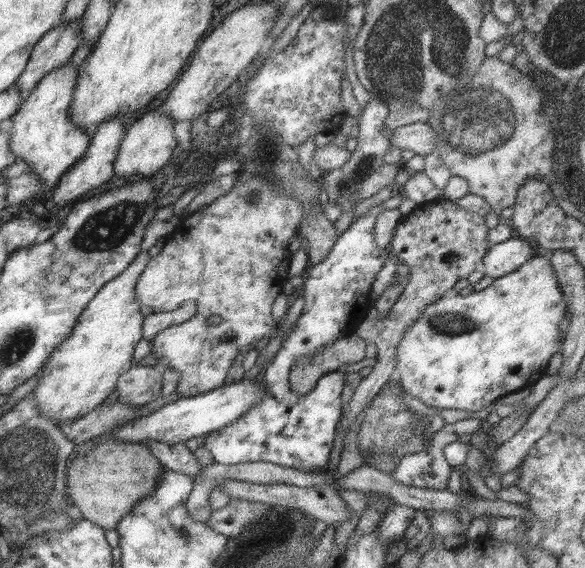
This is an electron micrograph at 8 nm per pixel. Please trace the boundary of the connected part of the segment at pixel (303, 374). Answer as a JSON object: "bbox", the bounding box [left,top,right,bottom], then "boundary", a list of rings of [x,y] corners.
{"bbox":[288,332,365,395],"boundary":[[[351,332],[340,335],[334,343],[322,347],[310,357],[296,359],[288,376],[290,389],[298,395],[308,393],[322,374],[329,370],[343,370],[345,365],[364,359],[364,348],[365,341]]]}

